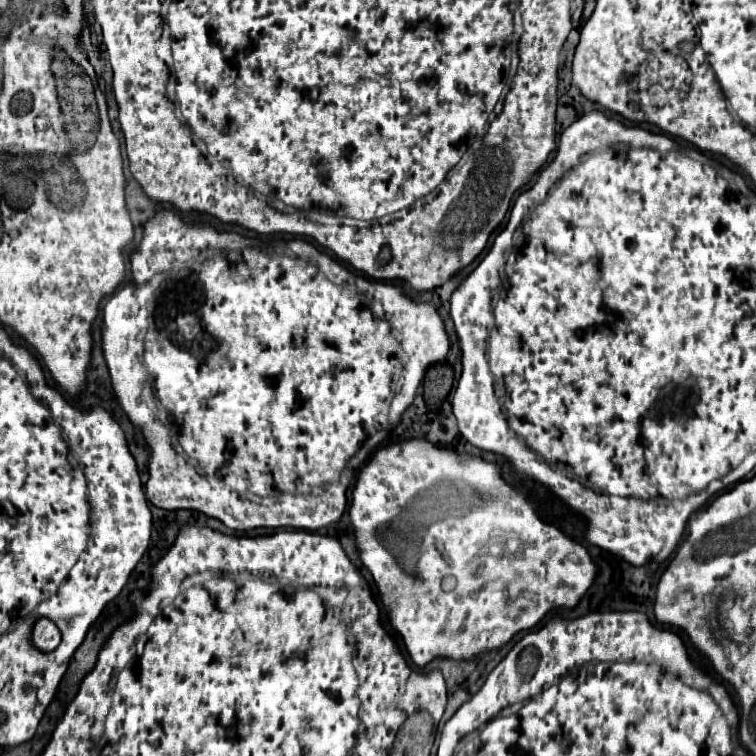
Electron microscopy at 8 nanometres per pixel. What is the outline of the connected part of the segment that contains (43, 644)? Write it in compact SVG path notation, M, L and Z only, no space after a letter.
M41 617L37 619L37 623L33 625L33 631L29 635L31 639L31 645L41 651L41 653L51 653L59 647L61 643L61 631L57 629L57 625L47 619L47 617Z

